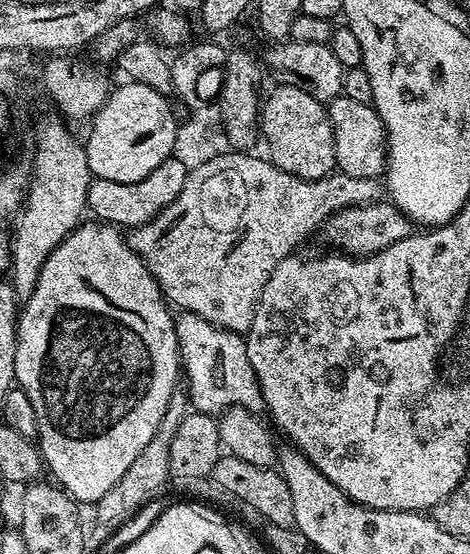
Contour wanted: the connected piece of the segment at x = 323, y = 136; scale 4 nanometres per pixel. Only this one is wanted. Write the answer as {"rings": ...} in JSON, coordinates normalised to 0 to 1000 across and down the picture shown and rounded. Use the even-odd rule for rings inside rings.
{"rings":[[[596,150],[591,157],[564,173],[549,206],[547,238],[555,260],[560,256],[568,265],[566,287],[596,310],[623,314],[643,325],[672,325],[704,316],[713,303],[713,258],[689,190],[651,159],[638,159],[632,152]]]}

